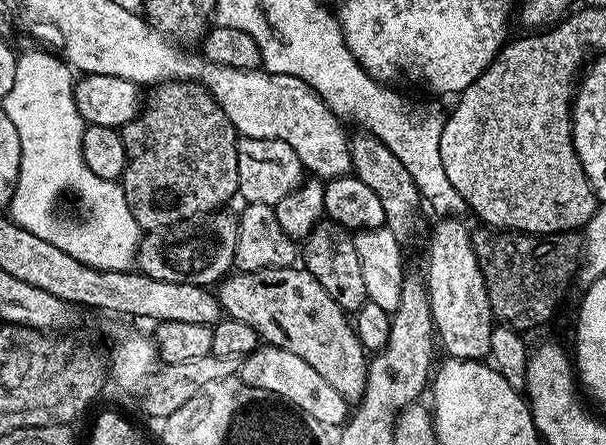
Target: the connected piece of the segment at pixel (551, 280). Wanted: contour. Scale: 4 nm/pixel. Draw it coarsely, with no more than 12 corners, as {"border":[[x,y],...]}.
{"border":[[472,230],[491,314],[527,333],[578,276],[583,236]]}

